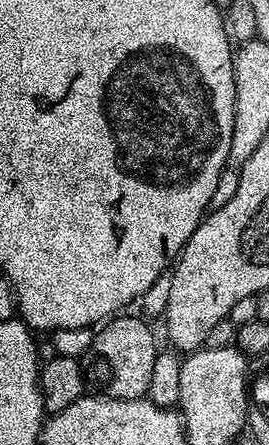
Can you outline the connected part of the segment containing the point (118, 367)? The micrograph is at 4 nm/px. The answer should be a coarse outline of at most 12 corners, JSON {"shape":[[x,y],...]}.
{"shape":[[141,318],[94,334],[85,377],[102,396],[147,396],[157,346]]}

